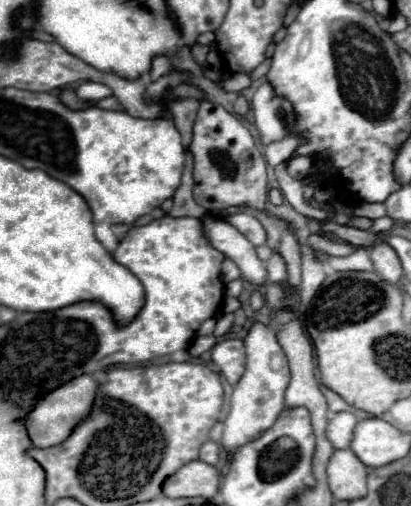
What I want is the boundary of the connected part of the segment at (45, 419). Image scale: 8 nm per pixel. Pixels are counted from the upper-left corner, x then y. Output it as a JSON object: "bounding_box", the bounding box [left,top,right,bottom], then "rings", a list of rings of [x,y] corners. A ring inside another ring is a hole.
{"bounding_box":[26,375,98,447],"rings":[[[80,375],[70,383],[64,383],[62,387],[52,391],[50,395],[46,395],[46,399],[40,399],[38,407],[34,407],[34,411],[26,417],[28,435],[34,447],[54,447],[66,441],[74,431],[74,427],[90,415],[96,391],[98,391],[98,381],[92,375]]]}

